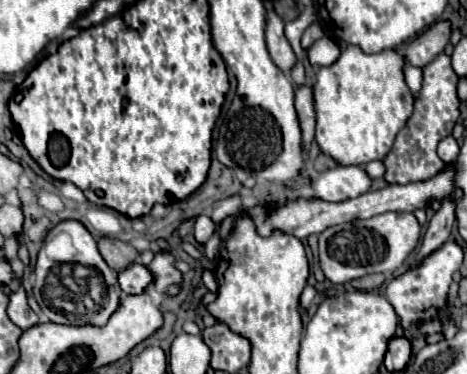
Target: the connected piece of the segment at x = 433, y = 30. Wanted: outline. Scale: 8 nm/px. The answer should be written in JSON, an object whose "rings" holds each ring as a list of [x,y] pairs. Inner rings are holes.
{"rings":[[[439,21],[431,25],[423,35],[419,35],[415,41],[411,41],[405,49],[405,63],[413,67],[425,67],[431,63],[449,43],[451,37],[451,23]]]}

